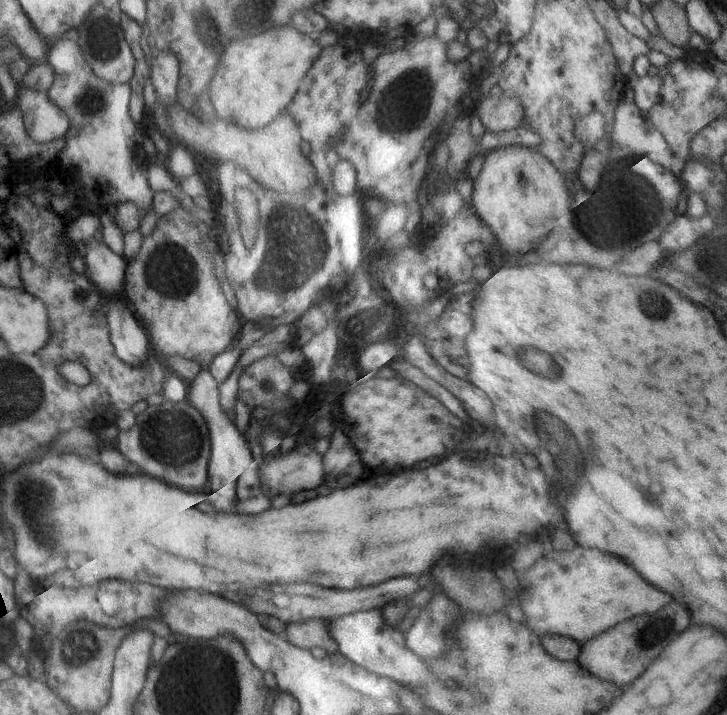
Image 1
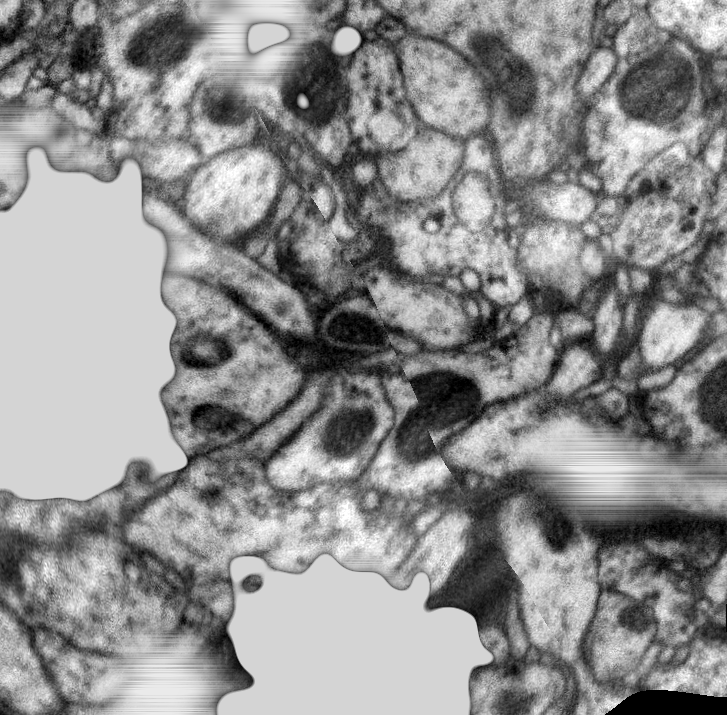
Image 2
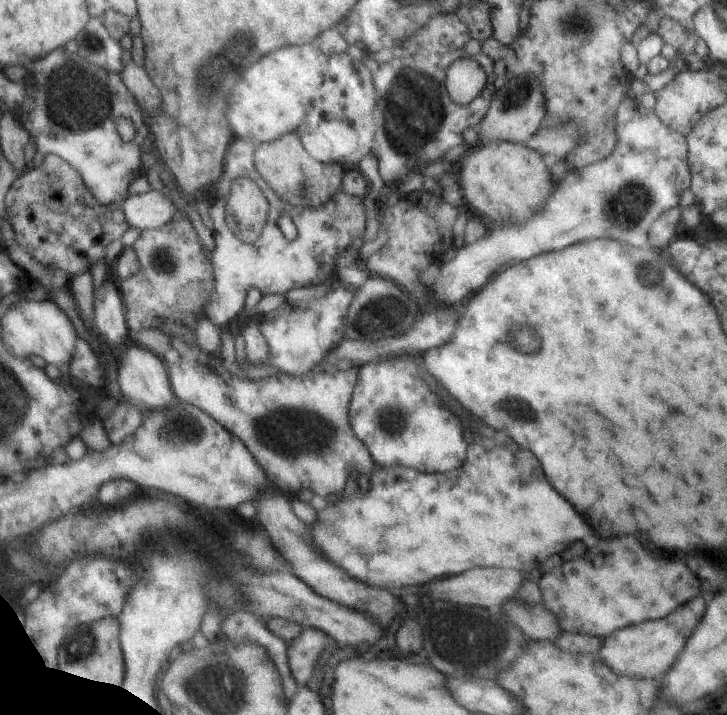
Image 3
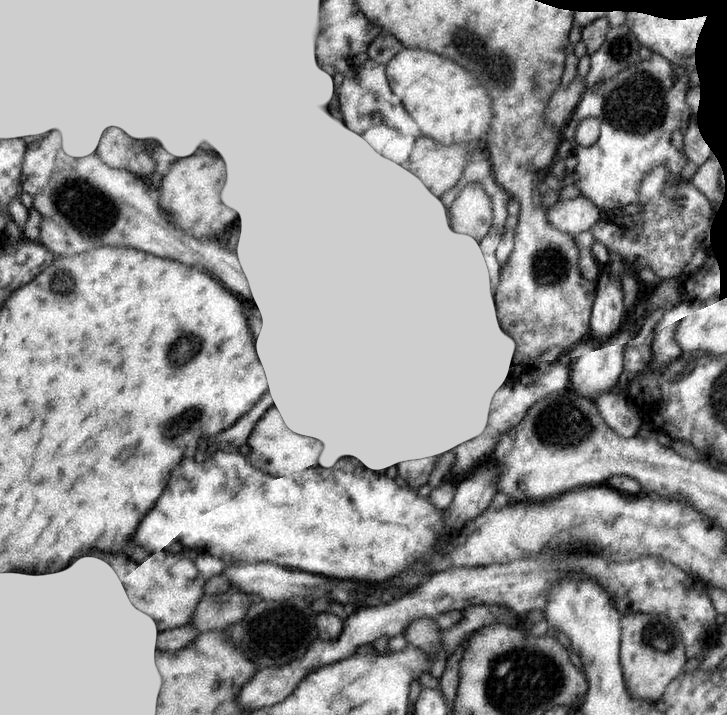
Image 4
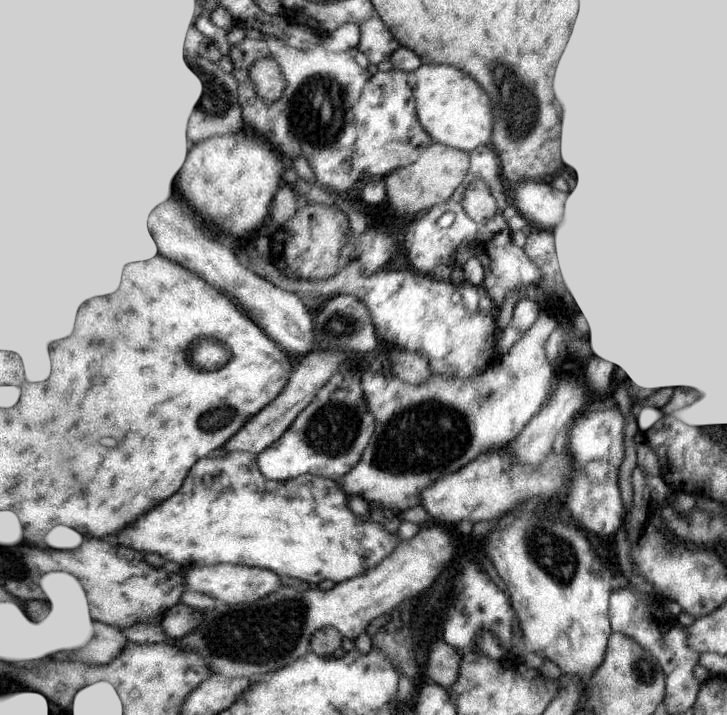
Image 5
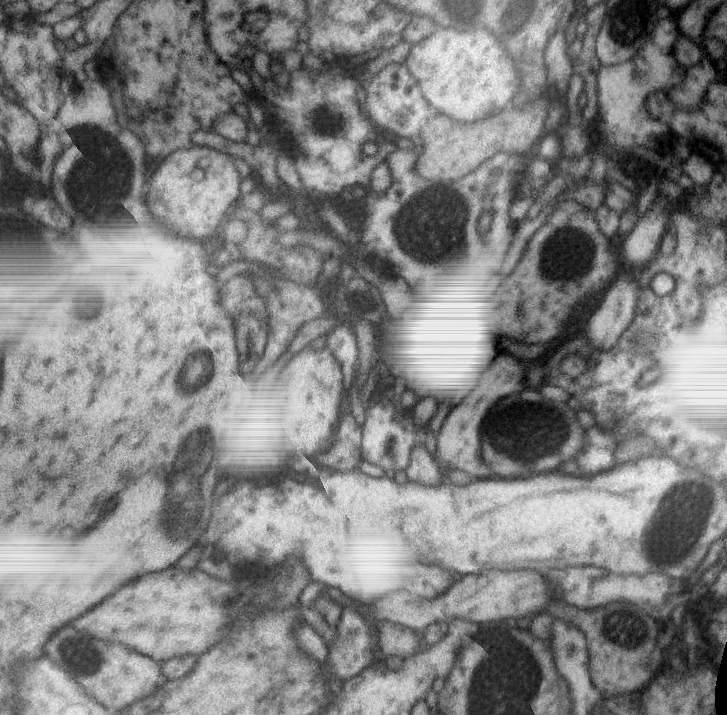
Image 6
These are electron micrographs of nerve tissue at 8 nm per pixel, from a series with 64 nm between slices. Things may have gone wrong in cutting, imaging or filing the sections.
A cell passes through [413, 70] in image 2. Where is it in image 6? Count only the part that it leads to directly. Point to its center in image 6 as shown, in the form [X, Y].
[466, 73]

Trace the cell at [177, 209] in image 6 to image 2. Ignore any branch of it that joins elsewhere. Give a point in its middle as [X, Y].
[234, 194]

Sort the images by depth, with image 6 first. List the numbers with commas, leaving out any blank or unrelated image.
6, 1, 4, 3, 2, 5

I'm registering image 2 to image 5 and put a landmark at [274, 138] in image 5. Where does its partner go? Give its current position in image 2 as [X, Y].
[270, 108]

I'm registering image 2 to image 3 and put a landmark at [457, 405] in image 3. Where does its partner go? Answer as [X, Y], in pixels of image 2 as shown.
[278, 425]

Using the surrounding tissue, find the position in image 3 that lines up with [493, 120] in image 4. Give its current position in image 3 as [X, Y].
[219, 114]

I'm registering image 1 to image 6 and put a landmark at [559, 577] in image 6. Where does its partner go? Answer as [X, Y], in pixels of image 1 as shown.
[135, 593]

